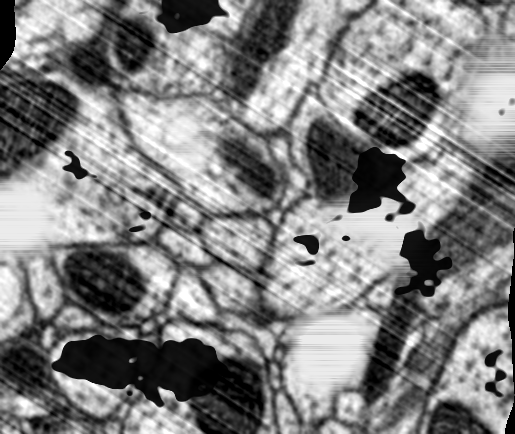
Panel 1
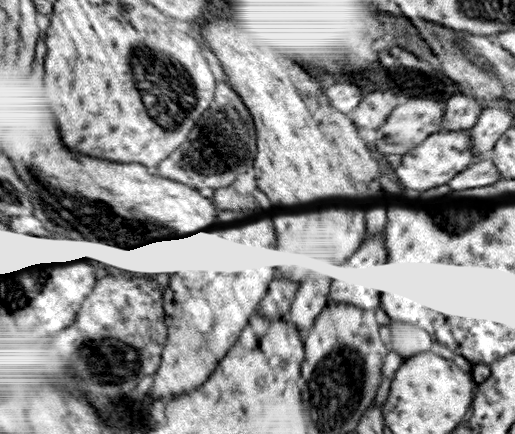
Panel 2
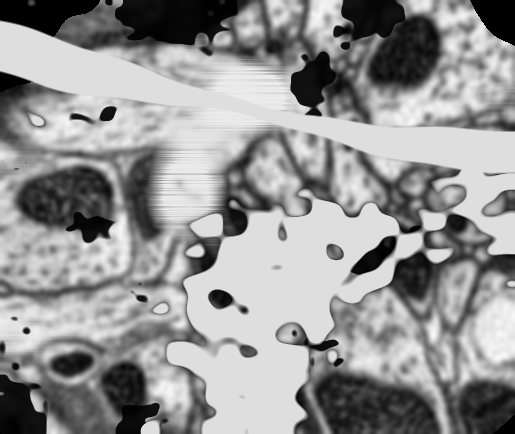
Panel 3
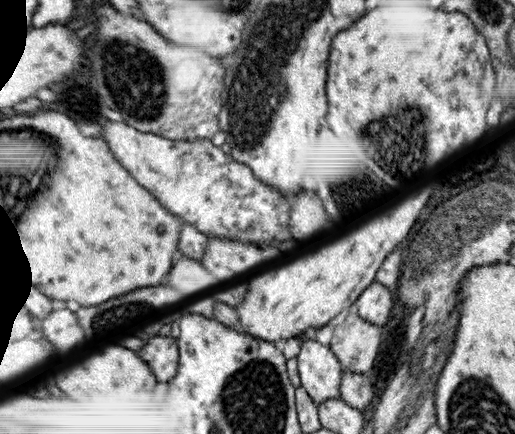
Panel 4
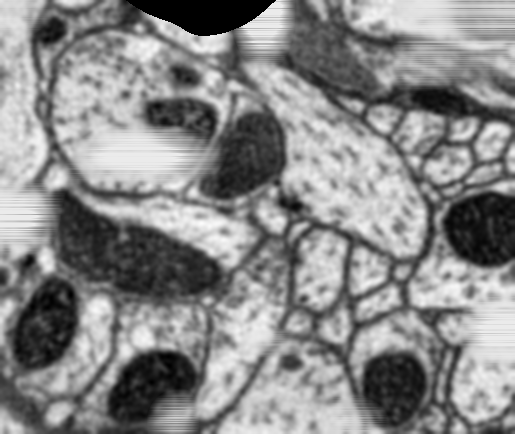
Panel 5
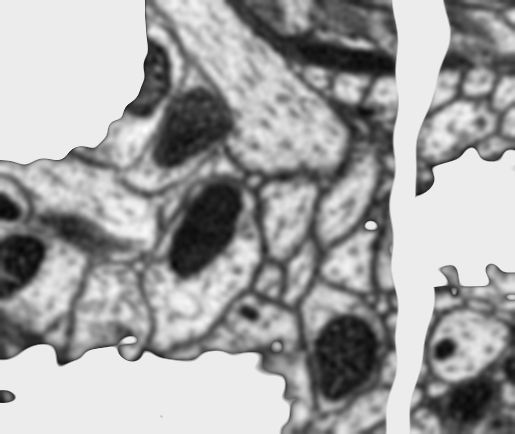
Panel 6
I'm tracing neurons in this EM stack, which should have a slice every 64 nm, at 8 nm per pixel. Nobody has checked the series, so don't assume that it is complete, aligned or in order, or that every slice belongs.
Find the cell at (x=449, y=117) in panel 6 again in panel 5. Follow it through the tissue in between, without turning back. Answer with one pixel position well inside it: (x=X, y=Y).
(x=451, y=163)

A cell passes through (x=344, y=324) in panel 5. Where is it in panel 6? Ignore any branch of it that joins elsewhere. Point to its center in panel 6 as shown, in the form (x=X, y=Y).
(x=301, y=272)

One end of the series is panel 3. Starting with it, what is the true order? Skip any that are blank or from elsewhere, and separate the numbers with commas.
3, 6, 1, 2, 4, 5

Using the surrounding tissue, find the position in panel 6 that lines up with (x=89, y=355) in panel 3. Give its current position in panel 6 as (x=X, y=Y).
(x=27, y=212)

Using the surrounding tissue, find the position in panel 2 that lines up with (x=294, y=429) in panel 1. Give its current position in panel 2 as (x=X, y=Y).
(x=493, y=167)

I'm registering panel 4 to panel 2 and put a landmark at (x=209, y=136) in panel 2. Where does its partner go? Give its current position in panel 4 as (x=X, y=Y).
(x=367, y=190)

